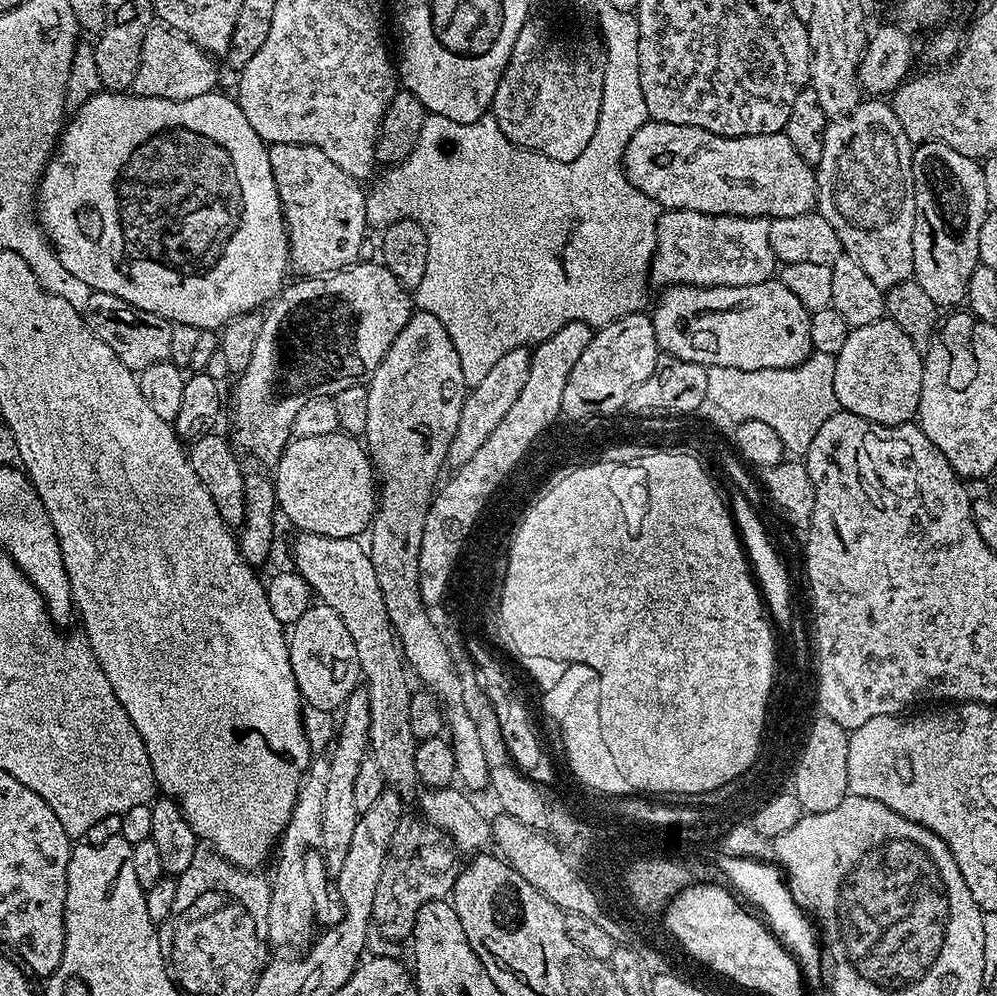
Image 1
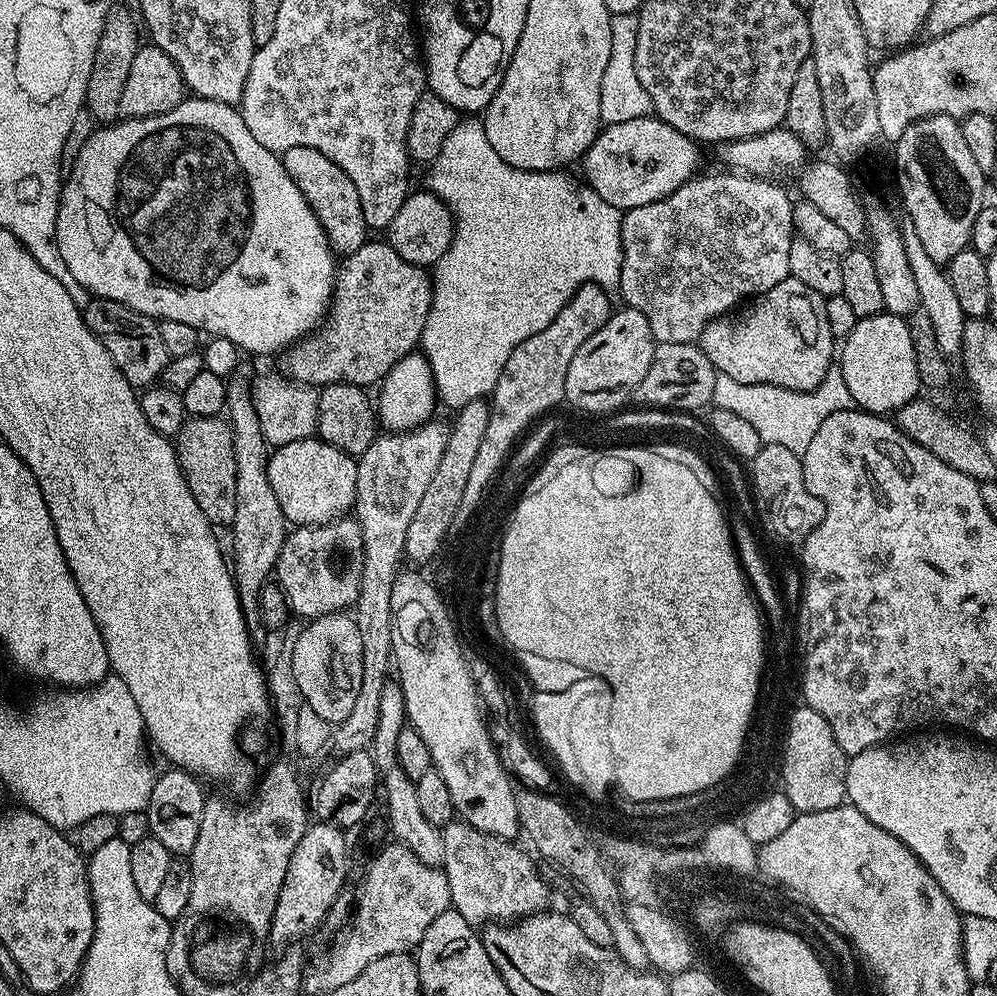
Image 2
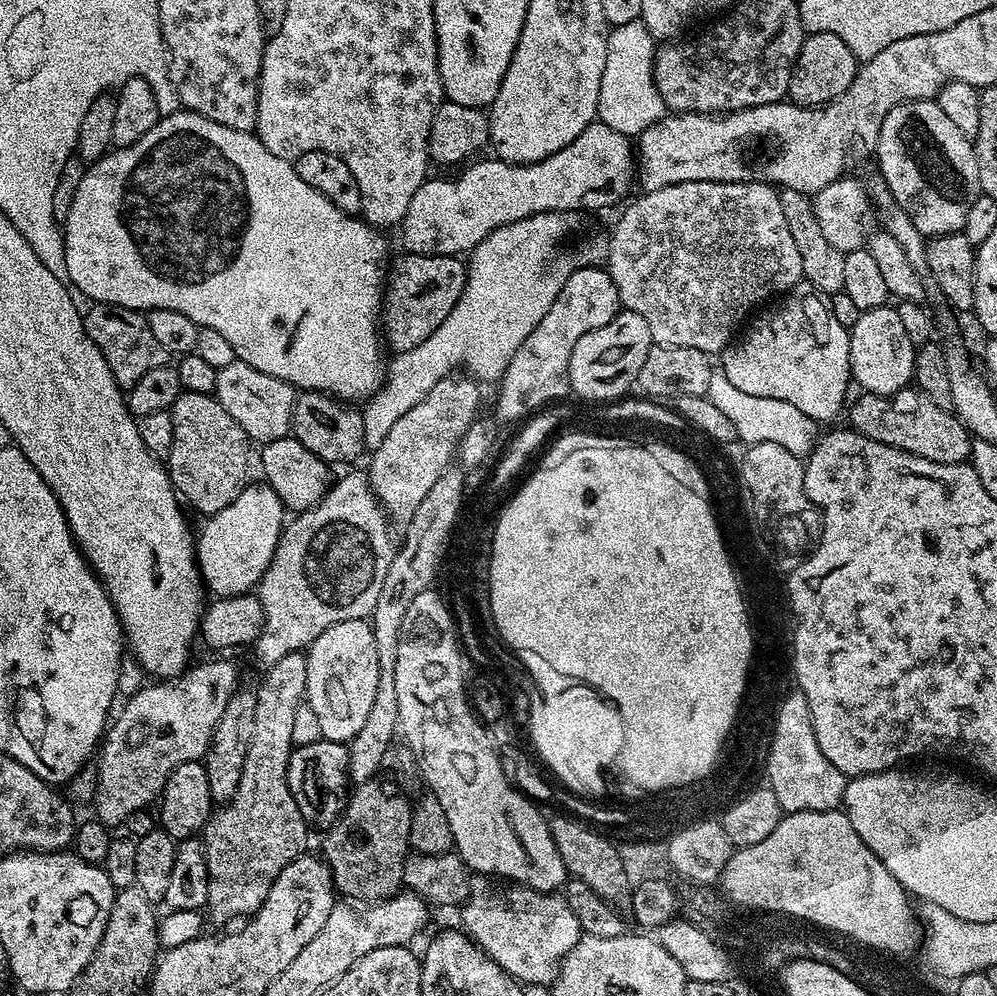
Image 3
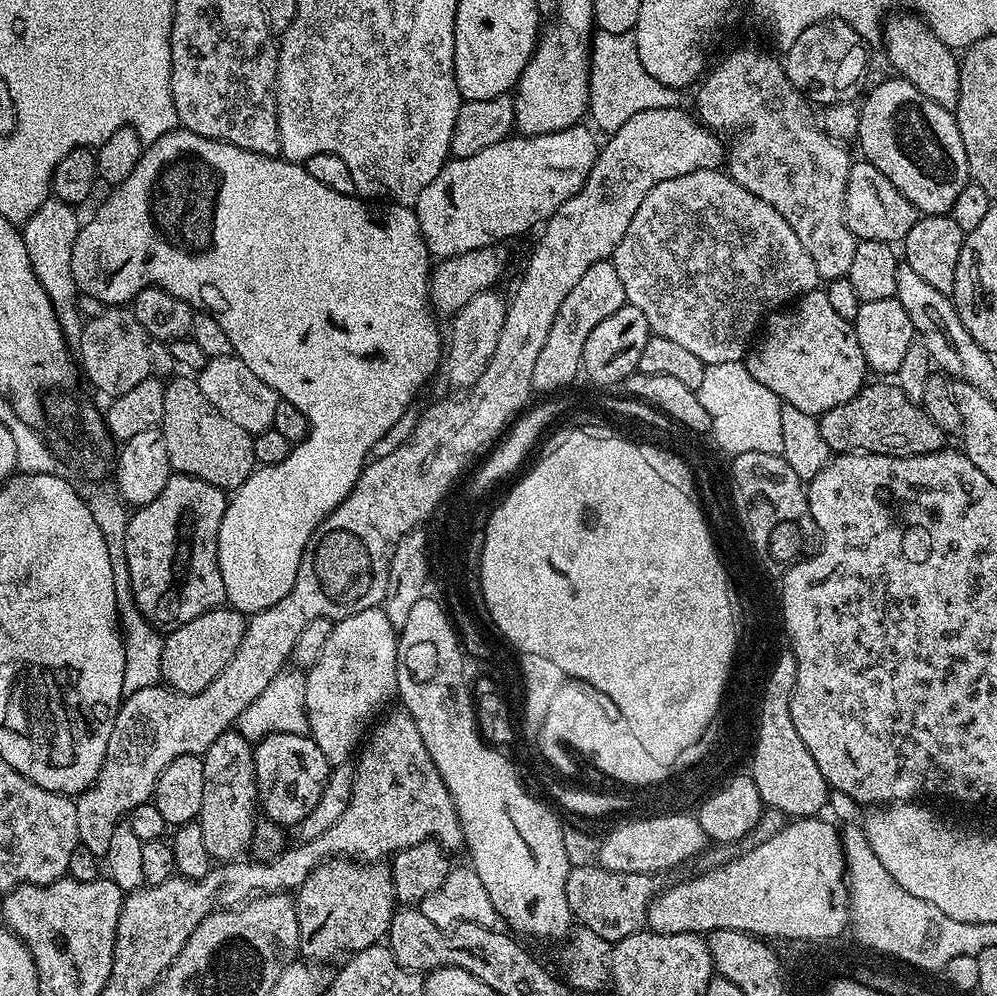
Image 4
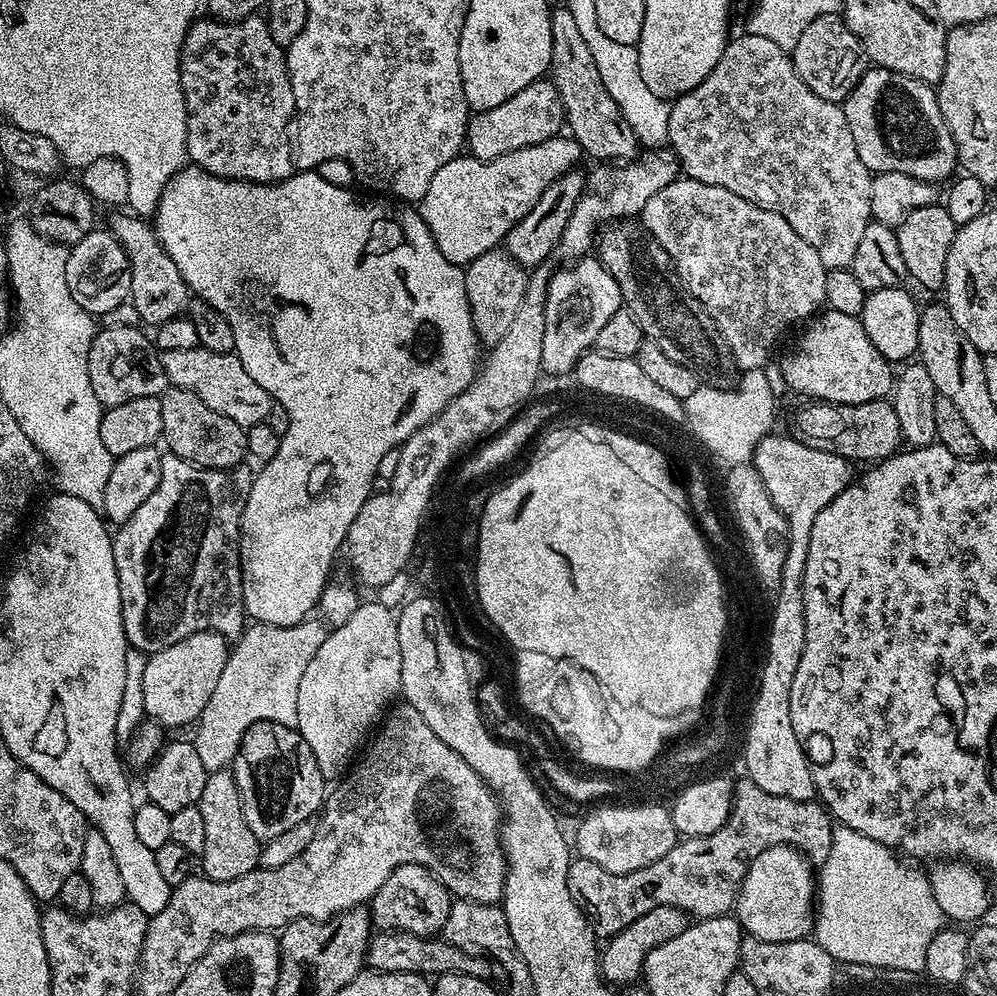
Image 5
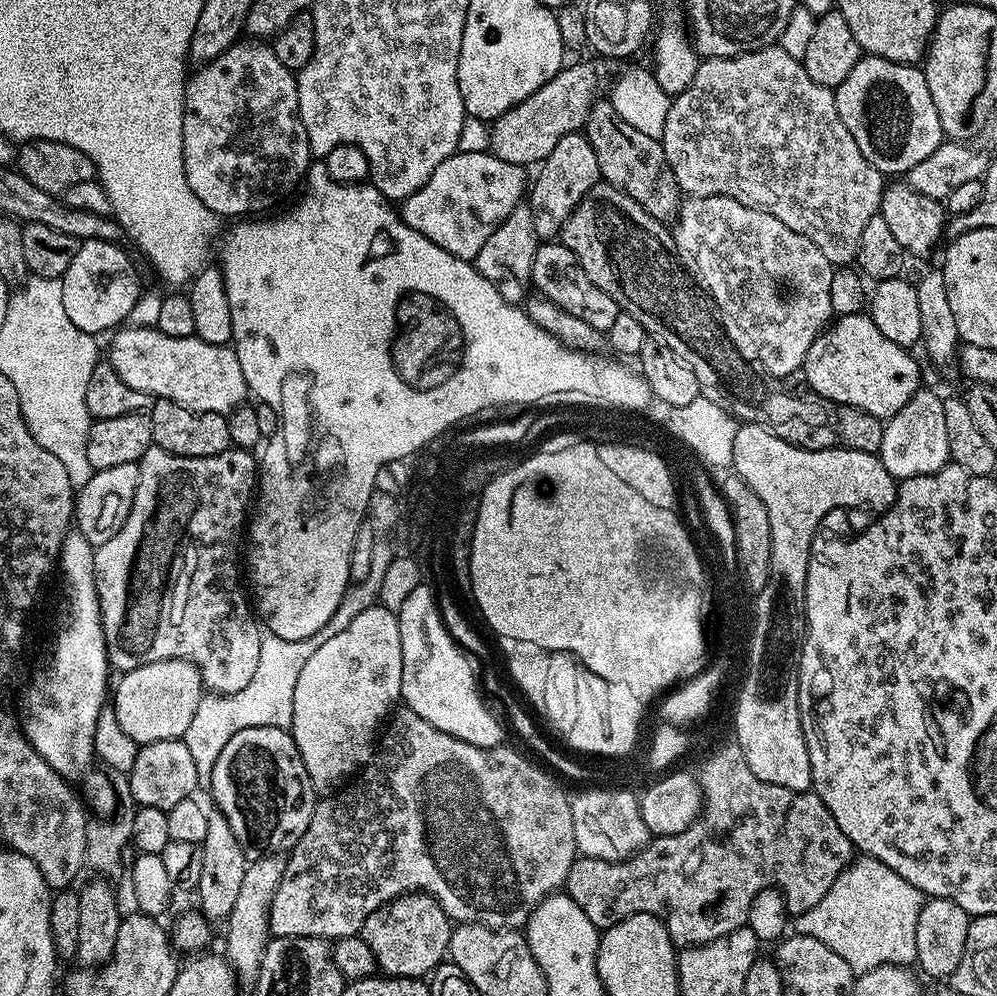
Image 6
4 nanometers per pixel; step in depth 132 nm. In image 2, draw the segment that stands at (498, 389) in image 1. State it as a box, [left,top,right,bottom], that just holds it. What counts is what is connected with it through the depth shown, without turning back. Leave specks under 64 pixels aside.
[404,400,490,565]

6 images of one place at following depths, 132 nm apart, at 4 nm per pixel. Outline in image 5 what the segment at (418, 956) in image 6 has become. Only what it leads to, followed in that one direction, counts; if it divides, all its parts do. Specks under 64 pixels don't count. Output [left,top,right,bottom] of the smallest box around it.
[370,864,453,938]

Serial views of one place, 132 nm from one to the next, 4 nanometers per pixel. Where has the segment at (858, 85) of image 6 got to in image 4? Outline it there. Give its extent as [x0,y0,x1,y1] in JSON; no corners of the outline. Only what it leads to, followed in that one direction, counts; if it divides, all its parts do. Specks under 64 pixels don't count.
[855,79,970,216]

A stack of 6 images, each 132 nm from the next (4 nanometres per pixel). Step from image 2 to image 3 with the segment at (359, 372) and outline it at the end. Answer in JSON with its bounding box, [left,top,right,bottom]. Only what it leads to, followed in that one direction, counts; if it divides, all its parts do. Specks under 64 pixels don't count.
[382,254,468,353]

